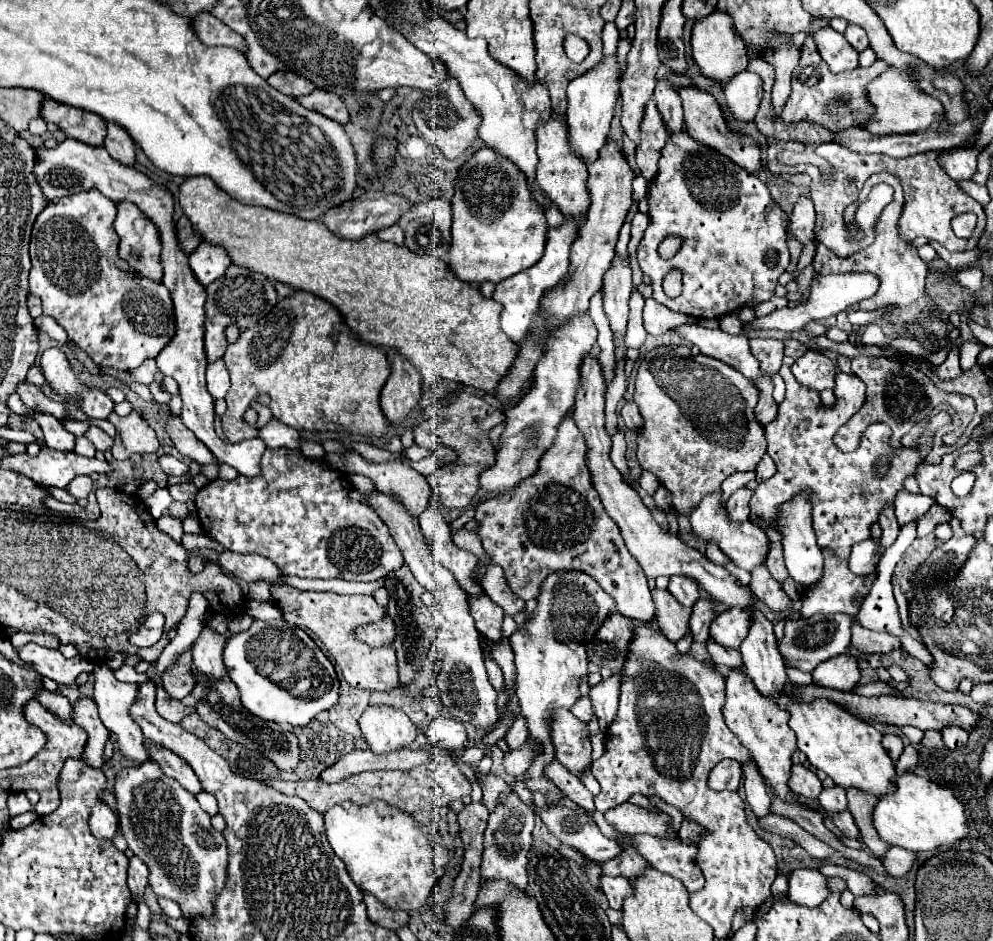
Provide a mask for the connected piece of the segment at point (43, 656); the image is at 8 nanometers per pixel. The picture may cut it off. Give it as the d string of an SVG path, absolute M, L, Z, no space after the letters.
M26 644L18 650L24 662L32 662L40 676L48 676L60 686L74 686L80 672L88 672L94 668L86 658L64 658L58 650L42 648L38 644Z

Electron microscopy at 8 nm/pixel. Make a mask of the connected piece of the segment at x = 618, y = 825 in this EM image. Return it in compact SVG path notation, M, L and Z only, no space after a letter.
M624 802L622 806L614 806L614 810L604 812L608 824L612 824L618 832L628 834L652 834L658 838L676 838L668 830L666 814L652 814L646 808L640 808L632 802Z

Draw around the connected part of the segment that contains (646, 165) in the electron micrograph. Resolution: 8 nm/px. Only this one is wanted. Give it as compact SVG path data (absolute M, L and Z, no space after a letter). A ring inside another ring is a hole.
M650 100L644 110L642 126L640 126L640 144L636 146L636 164L642 176L650 182L658 170L660 150L668 140L668 132L662 124L656 102Z

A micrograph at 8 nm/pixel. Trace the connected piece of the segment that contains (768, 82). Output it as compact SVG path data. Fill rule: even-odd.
M752 60L748 64L748 70L754 70L754 74L758 74L762 78L762 86L764 86L764 92L770 92L772 84L774 84L774 70L768 62L764 60Z

